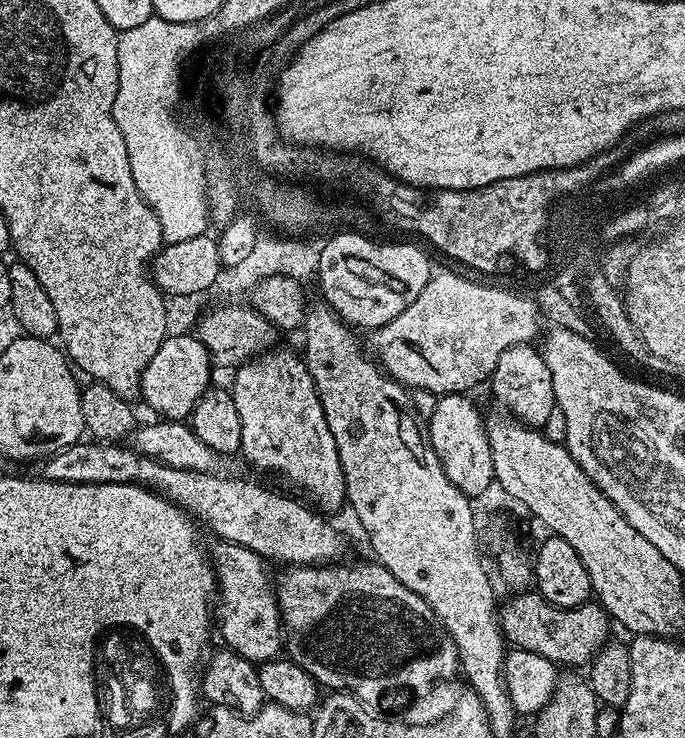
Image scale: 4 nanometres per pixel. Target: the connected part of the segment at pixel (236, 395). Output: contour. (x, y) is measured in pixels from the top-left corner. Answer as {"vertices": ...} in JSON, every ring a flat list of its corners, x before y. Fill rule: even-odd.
{"vertices":[[269,350,249,360,247,364,241,364,235,369,233,376,236,377,230,383,234,406,238,406,238,418,242,421,240,452,254,467,261,468,264,472,277,472,282,479,301,488,317,509,325,513,332,512,335,508,343,509,346,497,342,462,338,458,338,446,334,446,334,434,330,434,330,426,326,426,326,414,322,410,320,396,316,393,314,378,308,365,297,353,295,356,292,352,276,351]]}

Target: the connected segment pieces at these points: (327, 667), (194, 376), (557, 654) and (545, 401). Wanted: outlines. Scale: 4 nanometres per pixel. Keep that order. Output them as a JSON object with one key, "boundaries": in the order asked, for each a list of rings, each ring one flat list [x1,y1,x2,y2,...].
{"boundaries":[[[328,562,323,566,319,564,298,564,288,566,283,569,284,577,279,577,278,587,276,588,276,601,280,607,280,618,282,628,286,636,287,655,306,674,310,674,316,679,317,685,328,687,328,690,343,690,352,693,360,699,369,712,375,712,385,718,412,718,416,710,438,710,442,706,442,699,446,696,456,676,461,675,460,659,455,642,450,638,450,634,440,624,439,618,430,610,430,606,414,590,406,590,390,570,386,570,378,562,372,564,344,564,345,562]],[[195,335,164,337,162,346,158,346,158,354,150,358,146,370,140,379,140,396,154,411,156,416,165,421,187,421,192,415,194,406,200,397,208,391,213,365,210,363,208,351]],[[534,590,512,595,505,605,499,607,498,619,505,641,515,649,534,652,563,666,580,666,591,663,599,649,609,641,611,619,596,602,589,602,574,608,558,608,546,602]],[[531,343,514,345,506,349,490,377,492,392,503,411,516,417,530,428,543,429,546,418,557,411,554,398,554,382,550,374,550,366,546,366,544,353,539,347,534,348]]]}

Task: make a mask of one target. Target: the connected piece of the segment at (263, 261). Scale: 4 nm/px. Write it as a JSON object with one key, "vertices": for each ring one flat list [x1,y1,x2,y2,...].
{"vertices":[[278,232,272,233,274,234,261,233,257,235,249,257,240,262,238,266,221,268,211,283,209,293,213,295,218,293,240,294,246,290,250,292,267,277,278,275,290,276,306,282,310,278,315,279,320,271,324,240,321,237,296,240]]}

